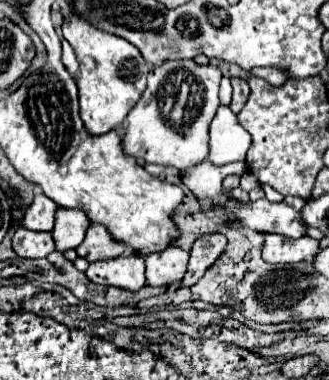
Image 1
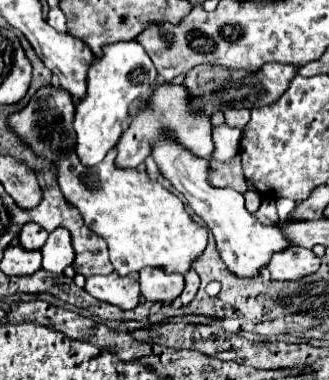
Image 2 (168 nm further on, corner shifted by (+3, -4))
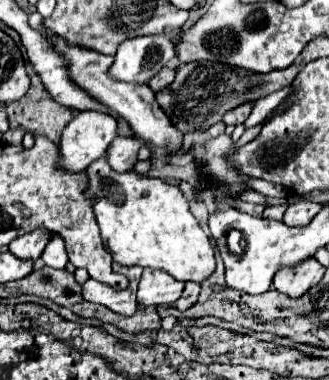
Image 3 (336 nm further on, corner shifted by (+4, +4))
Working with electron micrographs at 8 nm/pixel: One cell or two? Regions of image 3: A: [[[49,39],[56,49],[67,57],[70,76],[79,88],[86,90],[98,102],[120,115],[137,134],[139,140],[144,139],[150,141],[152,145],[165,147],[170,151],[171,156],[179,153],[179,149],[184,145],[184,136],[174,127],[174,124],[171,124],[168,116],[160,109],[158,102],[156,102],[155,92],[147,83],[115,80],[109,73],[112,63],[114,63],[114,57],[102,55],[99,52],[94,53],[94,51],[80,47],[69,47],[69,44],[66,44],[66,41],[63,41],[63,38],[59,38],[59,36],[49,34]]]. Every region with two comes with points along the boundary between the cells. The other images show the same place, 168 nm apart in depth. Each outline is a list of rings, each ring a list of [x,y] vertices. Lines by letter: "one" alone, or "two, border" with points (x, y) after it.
A: one

